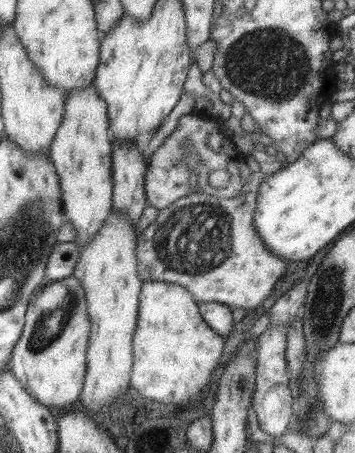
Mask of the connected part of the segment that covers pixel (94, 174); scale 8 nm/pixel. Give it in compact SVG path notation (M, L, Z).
M94 83L83 88L70 91L66 95L64 104L65 112L61 124L51 141L50 158L55 166L62 190L63 214L67 221L71 222L77 230L77 243L83 248L93 235L101 228L101 225L113 210L113 144L111 139L110 122L108 116L108 104L97 92Z

